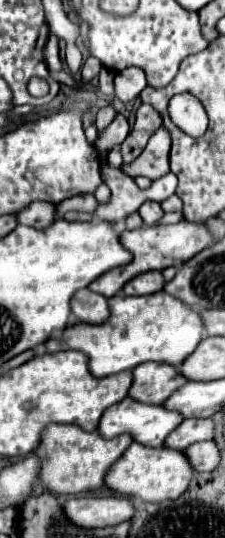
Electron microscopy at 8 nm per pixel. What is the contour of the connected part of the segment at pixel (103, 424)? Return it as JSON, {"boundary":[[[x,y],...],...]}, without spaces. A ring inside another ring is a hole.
{"boundary":[[[123,398],[121,404],[115,404],[115,408],[107,410],[103,414],[103,420],[99,420],[99,426],[97,430],[101,432],[103,438],[115,438],[123,432],[127,432],[133,442],[139,442],[139,444],[147,444],[147,446],[163,446],[167,434],[177,428],[179,424],[183,422],[183,418],[179,416],[179,412],[171,412],[171,410],[165,410],[161,404],[141,404],[141,402],[135,402],[135,400],[129,400],[129,398]]]}

